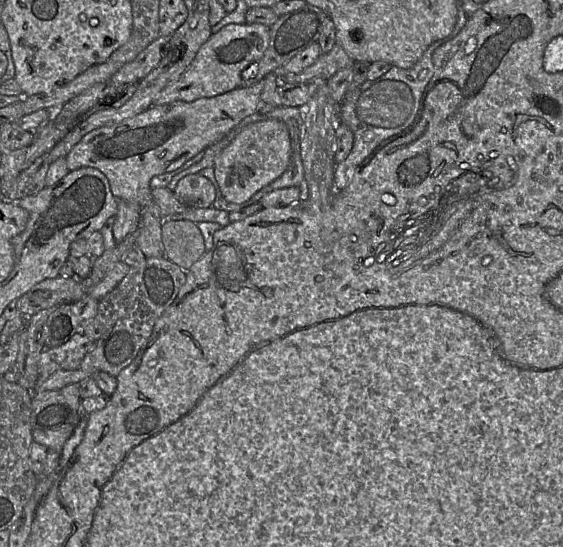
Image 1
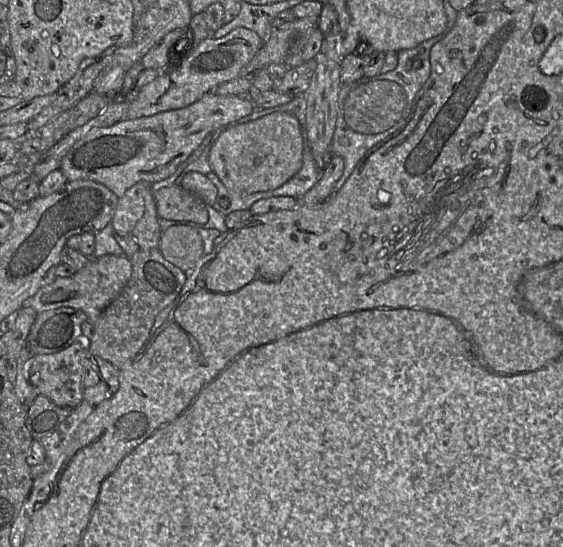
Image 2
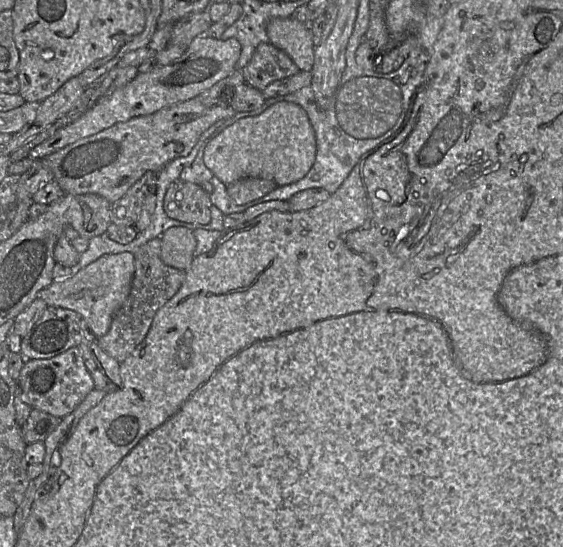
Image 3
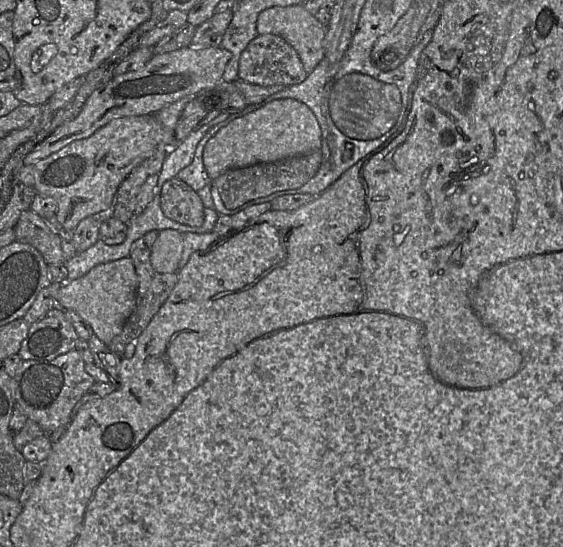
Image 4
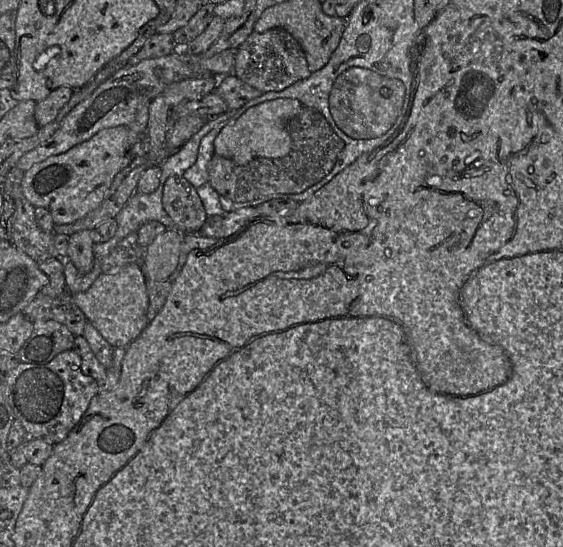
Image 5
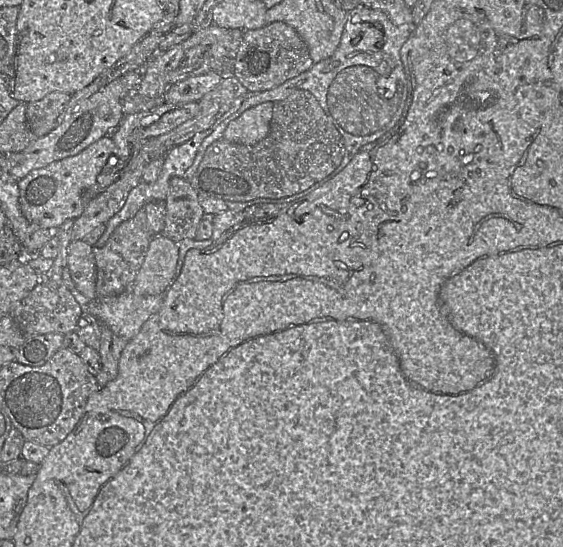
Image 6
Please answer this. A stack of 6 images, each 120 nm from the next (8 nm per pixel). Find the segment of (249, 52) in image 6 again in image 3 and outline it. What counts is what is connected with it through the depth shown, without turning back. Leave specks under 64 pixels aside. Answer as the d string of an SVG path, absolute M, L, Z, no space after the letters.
M266 42L256 47L242 74L247 85L262 91L270 83L293 76L299 71L284 51Z

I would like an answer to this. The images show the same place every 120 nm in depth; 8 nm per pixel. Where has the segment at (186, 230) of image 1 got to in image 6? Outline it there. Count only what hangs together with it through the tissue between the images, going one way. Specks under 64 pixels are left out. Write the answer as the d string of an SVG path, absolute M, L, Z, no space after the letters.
M155 235L130 289L138 295L164 295L171 286L179 259L179 245Z

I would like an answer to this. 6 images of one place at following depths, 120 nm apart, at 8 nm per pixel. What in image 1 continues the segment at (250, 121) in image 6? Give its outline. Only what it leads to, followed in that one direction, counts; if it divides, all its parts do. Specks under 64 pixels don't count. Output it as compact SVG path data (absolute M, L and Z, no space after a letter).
M268 119L247 125L214 160L214 174L224 198L242 203L257 191L280 177L291 157L291 143L287 126L280 120Z

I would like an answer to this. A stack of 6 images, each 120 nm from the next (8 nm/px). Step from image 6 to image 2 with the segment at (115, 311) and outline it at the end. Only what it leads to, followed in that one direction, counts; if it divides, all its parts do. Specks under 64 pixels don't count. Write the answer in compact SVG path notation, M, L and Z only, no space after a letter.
M104 255L93 258L83 269L70 277L57 278L40 288L35 295L26 299L22 307L29 307L41 313L61 307L82 310L93 324L103 310L121 293L132 276L131 259L125 255Z

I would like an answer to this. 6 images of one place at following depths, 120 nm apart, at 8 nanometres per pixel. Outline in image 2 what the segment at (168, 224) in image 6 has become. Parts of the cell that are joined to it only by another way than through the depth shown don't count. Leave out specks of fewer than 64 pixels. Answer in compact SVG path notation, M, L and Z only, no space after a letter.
M181 185L163 187L156 191L153 197L157 215L165 220L185 220L204 225L209 219L205 202Z

